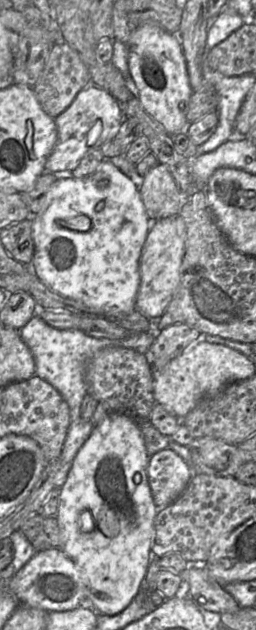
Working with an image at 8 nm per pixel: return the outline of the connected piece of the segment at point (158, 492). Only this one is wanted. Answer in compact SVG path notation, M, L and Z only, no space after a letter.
M169 448L149 458L147 477L157 512L182 494L193 475L192 466Z

